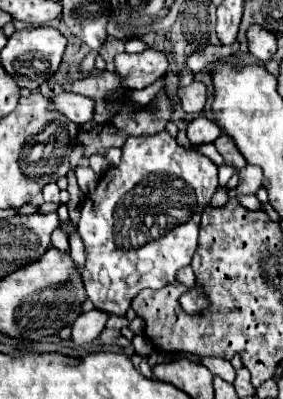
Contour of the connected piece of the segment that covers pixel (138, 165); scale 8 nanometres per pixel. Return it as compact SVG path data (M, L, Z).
M168 131L126 139L122 147L120 165L110 167L100 177L98 187L84 197L78 221L78 233L82 237L86 251L82 279L86 295L94 303L94 307L106 313L124 315L138 291L146 287L160 289L164 285L176 283L176 273L186 265L190 265L190 259L198 247L198 223L216 187L218 187L216 163L196 151L180 147L176 139L168 135Z

